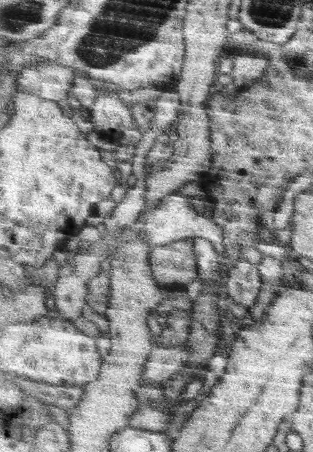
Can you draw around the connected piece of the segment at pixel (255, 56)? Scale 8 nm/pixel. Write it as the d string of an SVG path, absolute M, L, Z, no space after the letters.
M263 51L260 53L249 52L233 59L234 68L231 75L239 89L251 88L251 85L255 85L265 75L265 71L272 63L269 55Z

